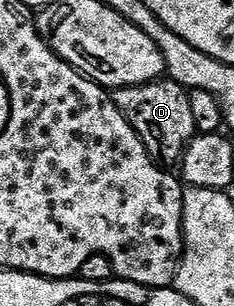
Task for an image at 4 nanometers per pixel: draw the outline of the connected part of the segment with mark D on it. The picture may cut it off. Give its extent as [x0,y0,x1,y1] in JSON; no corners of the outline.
[115,80,198,168]

